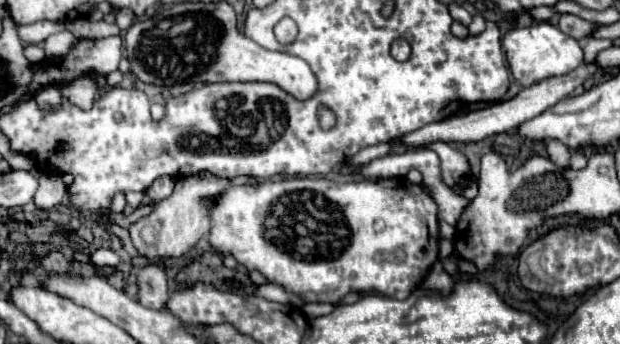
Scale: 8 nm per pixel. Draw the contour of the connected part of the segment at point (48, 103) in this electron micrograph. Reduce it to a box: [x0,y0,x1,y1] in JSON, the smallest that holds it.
[35,87,63,109]

